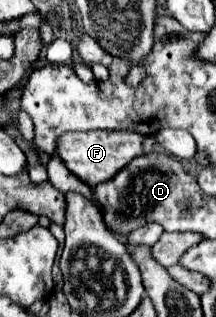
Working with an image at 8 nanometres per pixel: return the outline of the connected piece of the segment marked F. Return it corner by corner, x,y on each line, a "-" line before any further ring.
89,131
89,133
65,133
57,139
57,157
65,163
65,167
79,177
83,183
95,187
99,183
109,181
115,177
119,169
131,163
137,155
143,153
141,149
143,135
139,133
123,133
123,131

